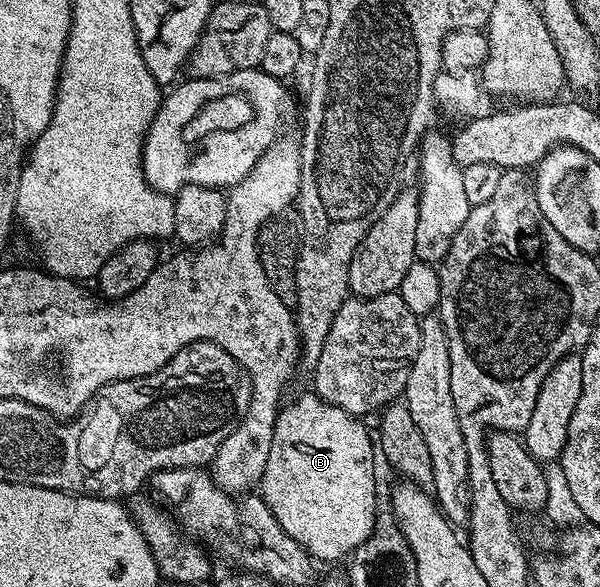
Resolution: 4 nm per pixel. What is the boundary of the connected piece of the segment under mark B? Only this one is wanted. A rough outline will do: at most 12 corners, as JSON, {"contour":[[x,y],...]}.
{"contour":[[314,392],[276,417],[258,490],[321,563],[370,536],[373,435]]}

